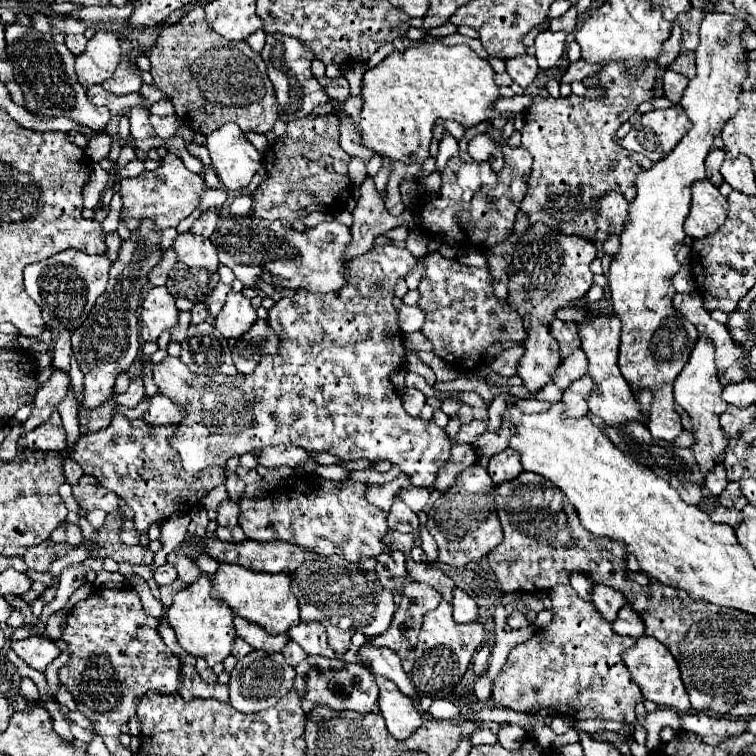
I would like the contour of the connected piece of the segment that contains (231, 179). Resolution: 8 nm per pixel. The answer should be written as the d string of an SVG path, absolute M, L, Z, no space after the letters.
M225 123L215 133L207 135L205 145L225 189L245 189L253 175L263 167L263 155L247 141L239 125Z

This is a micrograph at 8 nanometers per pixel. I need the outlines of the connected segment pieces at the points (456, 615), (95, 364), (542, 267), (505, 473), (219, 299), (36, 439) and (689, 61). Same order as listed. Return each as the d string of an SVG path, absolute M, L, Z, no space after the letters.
M459 587L453 589L453 601L451 601L451 605L453 605L453 619L457 623L477 621L477 609L479 609L477 603L469 595L465 595Z
M141 225L137 233L131 233L129 241L123 241L119 259L113 263L109 273L107 291L97 299L97 305L91 309L89 317L79 329L71 333L71 345L75 359L85 373L83 379L83 409L95 409L103 405L113 395L115 379L121 371L129 371L139 355L139 321L137 305L141 305L143 293L149 289L147 275L161 261L159 251L159 233L153 233L149 225Z
M545 223L531 225L515 243L509 275L509 295L507 303L523 319L527 339L523 341L525 353L517 365L517 375L523 379L523 387L529 393L537 393L549 381L553 371L559 367L559 345L549 335L549 321L553 313L571 301L583 297L593 285L593 273L589 269L591 261L597 257L597 247L577 235L563 235Z
M505 449L505 451L497 453L495 457L491 457L487 471L489 471L489 475L491 475L495 485L501 485L505 481L517 479L523 473L523 467L521 467L521 461L519 461L519 453L515 453L513 449Z
M219 283L215 289L213 289L213 293L211 293L211 297L209 297L209 313L211 313L211 317L217 317L219 315L219 311L223 309L223 305L225 305L225 297L227 297L227 293L231 291L231 287L229 285L225 285L225 283Z
M43 423L25 437L19 439L19 447L33 447L43 451L63 451L65 449L65 429L53 423Z
M687 51L687 53L681 53L671 65L669 69L677 71L677 73L683 73L687 77L693 77L695 73L695 51Z

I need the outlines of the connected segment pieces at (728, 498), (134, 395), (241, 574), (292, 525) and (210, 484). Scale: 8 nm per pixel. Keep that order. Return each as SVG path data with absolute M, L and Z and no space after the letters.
M729 481L719 497L719 503L729 509L743 509L747 505L747 499L745 499L741 487L735 481Z
M139 375L135 381L131 381L131 385L129 385L129 389L127 389L125 393L113 395L113 399L115 399L117 405L125 405L125 407L129 407L129 409L137 407L137 403L139 403L143 397L145 397L145 387L143 387L141 375Z
M221 563L211 581L215 597L221 597L239 617L261 625L269 633L287 633L299 621L297 599L291 591L287 573L263 573L235 563Z
M321 481L323 491L299 493L287 489L287 495L267 495L265 499L243 499L239 525L247 539L253 541L289 541L319 555L339 555L347 561L377 557L387 549L383 535L389 531L387 515L369 505L365 499L365 485L347 481L345 487L335 487L335 481Z
M115 415L109 427L79 437L75 451L67 455L77 459L85 475L93 475L99 485L115 491L133 509L133 525L139 537L147 535L153 523L163 523L173 513L185 513L201 503L201 499L225 481L223 467L209 467L205 471L187 473L181 467L181 457L169 445L177 425L149 425L143 419L127 419Z

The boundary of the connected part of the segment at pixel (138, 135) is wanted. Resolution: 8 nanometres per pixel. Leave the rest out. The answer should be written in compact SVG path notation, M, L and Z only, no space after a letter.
M133 107L129 113L129 123L131 123L131 135L135 139L147 139L155 137L155 131L149 123L149 109L147 107Z

